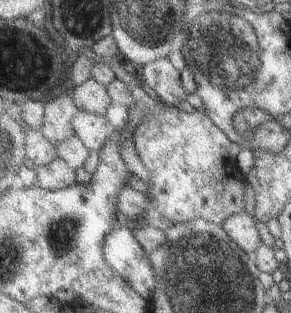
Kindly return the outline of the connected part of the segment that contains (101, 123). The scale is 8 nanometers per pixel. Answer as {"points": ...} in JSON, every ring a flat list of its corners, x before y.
{"points":[[81,110,74,119,77,135,90,150,101,153,102,147,112,137,115,128,107,116]]}

